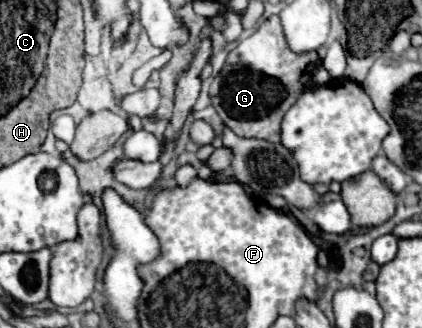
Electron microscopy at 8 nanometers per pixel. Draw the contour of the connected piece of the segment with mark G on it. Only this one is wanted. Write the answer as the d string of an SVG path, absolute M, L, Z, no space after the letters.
M270 16L246 40L242 40L226 58L222 72L214 78L210 88L212 106L222 122L238 138L260 138L280 142L280 122L286 110L300 98L312 82L318 66L316 52L296 54L290 50L280 18Z

